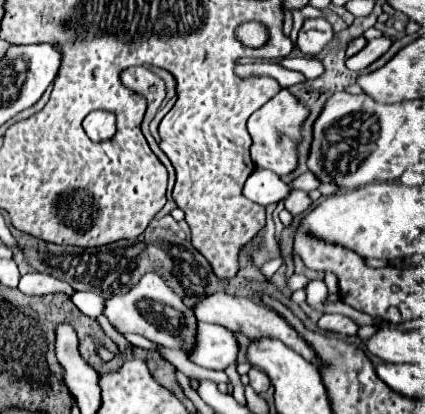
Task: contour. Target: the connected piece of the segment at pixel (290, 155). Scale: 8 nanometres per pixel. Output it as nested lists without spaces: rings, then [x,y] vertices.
[[[280,90],[272,100],[258,108],[248,118],[248,132],[252,136],[252,160],[260,168],[268,168],[278,176],[284,176],[296,168],[296,142],[300,138],[300,124],[308,116],[308,110],[288,92]]]

